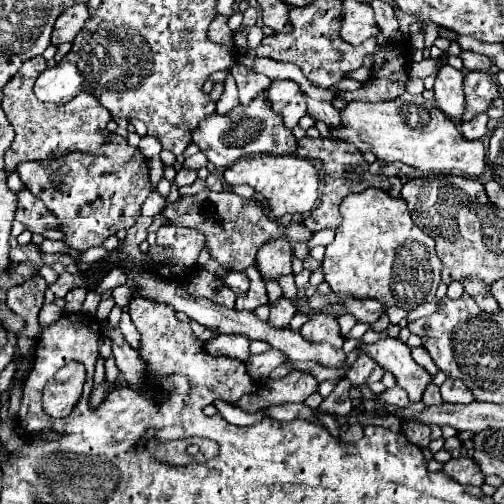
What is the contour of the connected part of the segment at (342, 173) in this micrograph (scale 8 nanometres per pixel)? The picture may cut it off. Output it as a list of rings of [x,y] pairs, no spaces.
[[[304,137],[298,141],[296,147],[296,155],[312,159],[312,161],[320,161],[322,163],[322,187],[320,187],[320,205],[316,205],[310,211],[310,221],[304,221],[304,225],[310,231],[322,231],[322,229],[336,229],[340,225],[340,203],[346,195],[350,193],[360,193],[368,187],[376,187],[386,191],[390,197],[400,197],[402,191],[402,183],[398,177],[384,177],[384,175],[372,175],[368,171],[368,163],[364,161],[362,153],[348,141],[340,141],[340,139],[312,139],[312,137]]]

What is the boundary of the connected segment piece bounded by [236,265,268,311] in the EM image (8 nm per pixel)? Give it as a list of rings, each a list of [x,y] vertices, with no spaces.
[[[254,265],[248,267],[248,271],[244,271],[244,273],[246,273],[248,279],[250,279],[250,289],[248,289],[246,295],[242,295],[240,299],[236,299],[236,309],[238,309],[238,311],[242,311],[242,309],[254,311],[256,307],[268,304],[265,283],[259,271],[256,271]]]

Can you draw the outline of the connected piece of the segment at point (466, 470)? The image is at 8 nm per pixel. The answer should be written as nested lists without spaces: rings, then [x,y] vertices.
[[[460,455],[456,459],[450,459],[448,463],[444,463],[442,469],[458,483],[466,483],[466,485],[474,485],[474,487],[484,485],[484,475],[480,473],[474,457],[470,457],[470,455]]]

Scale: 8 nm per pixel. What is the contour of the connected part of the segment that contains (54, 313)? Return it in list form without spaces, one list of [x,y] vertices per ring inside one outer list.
[[[54,303],[44,305],[42,311],[40,311],[40,325],[42,325],[42,329],[46,329],[50,323],[58,321],[60,315],[62,315],[62,309],[58,305],[54,305]]]

